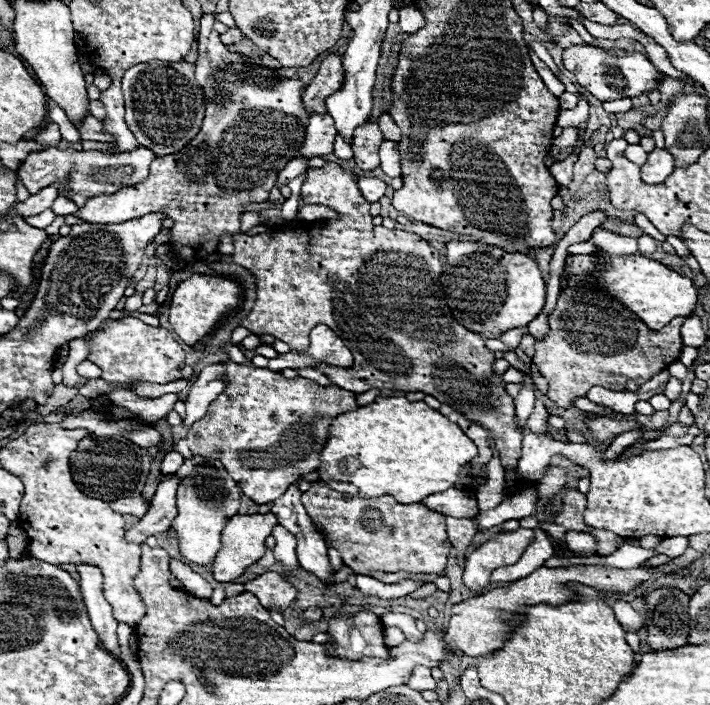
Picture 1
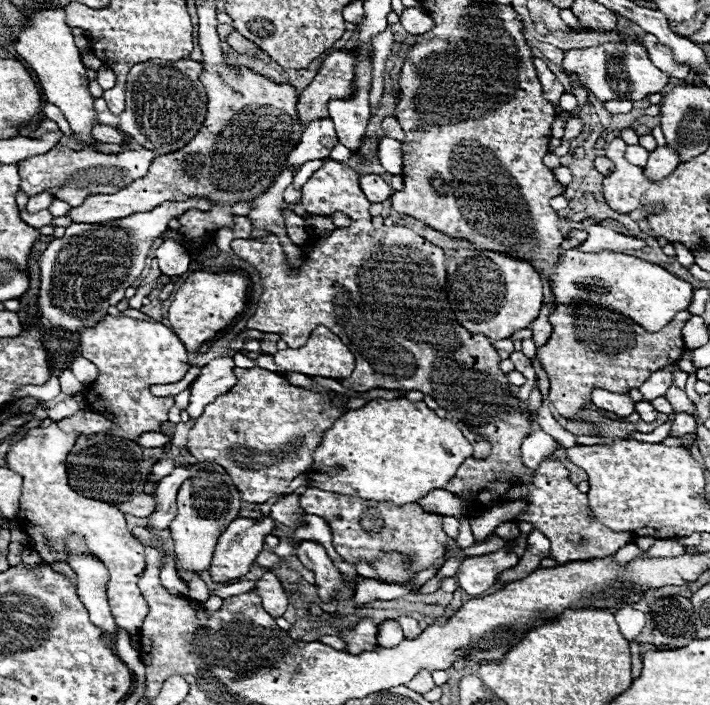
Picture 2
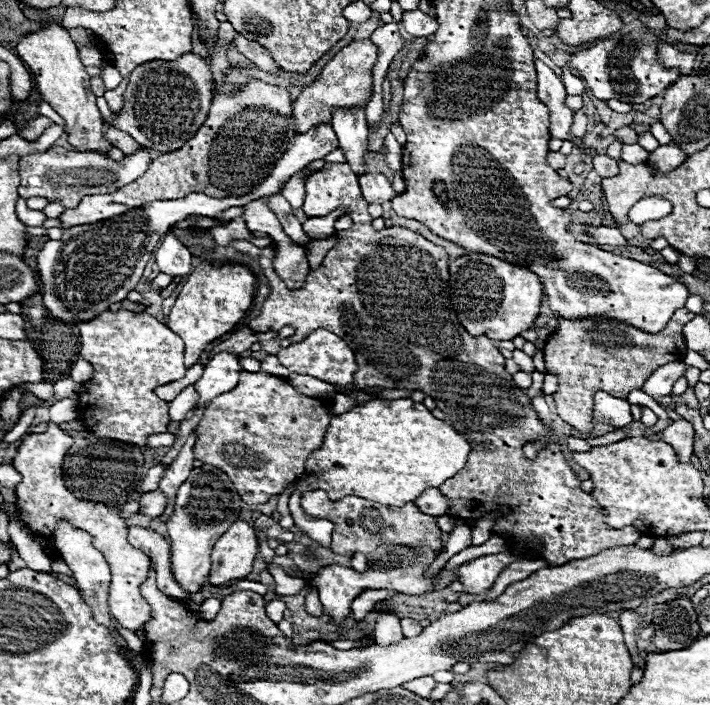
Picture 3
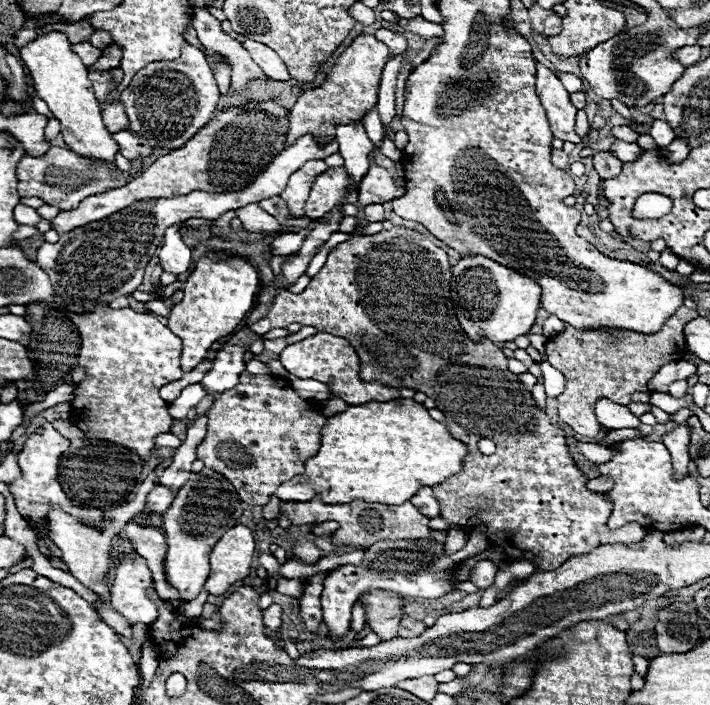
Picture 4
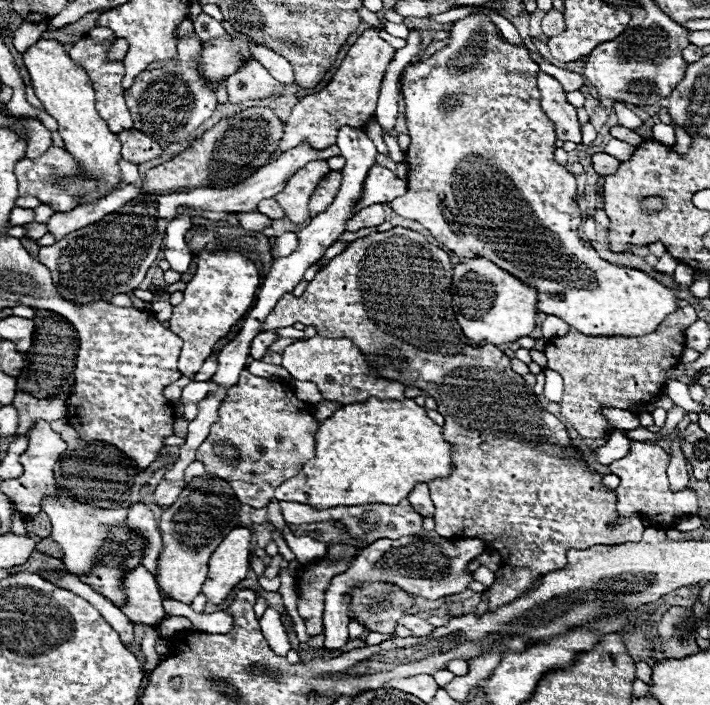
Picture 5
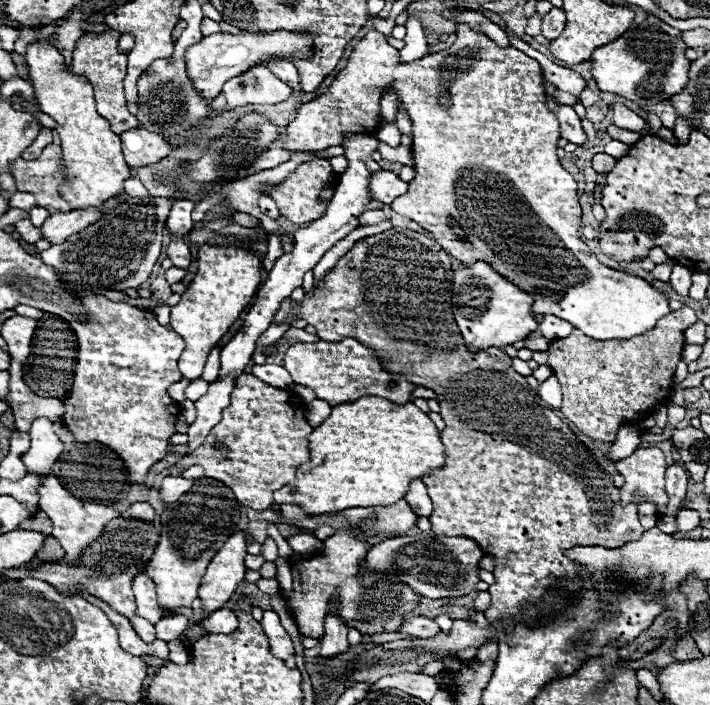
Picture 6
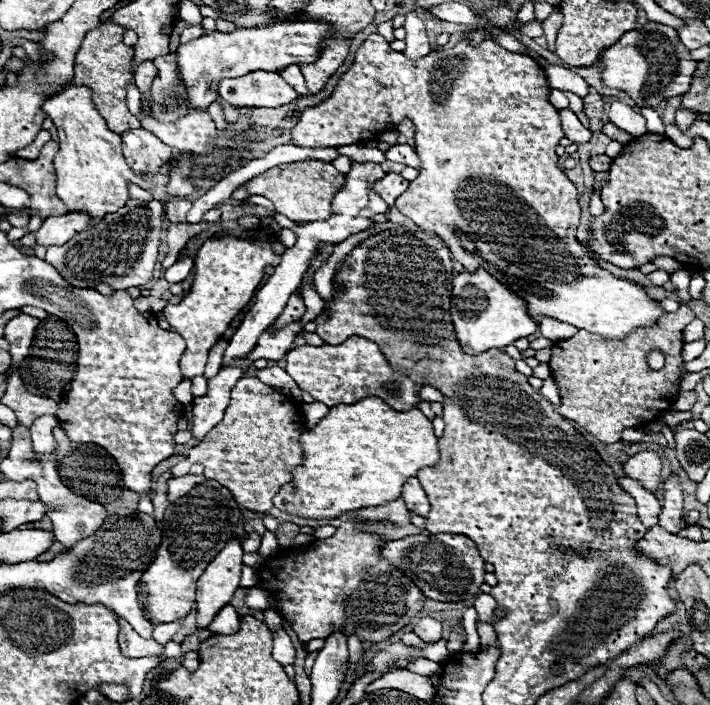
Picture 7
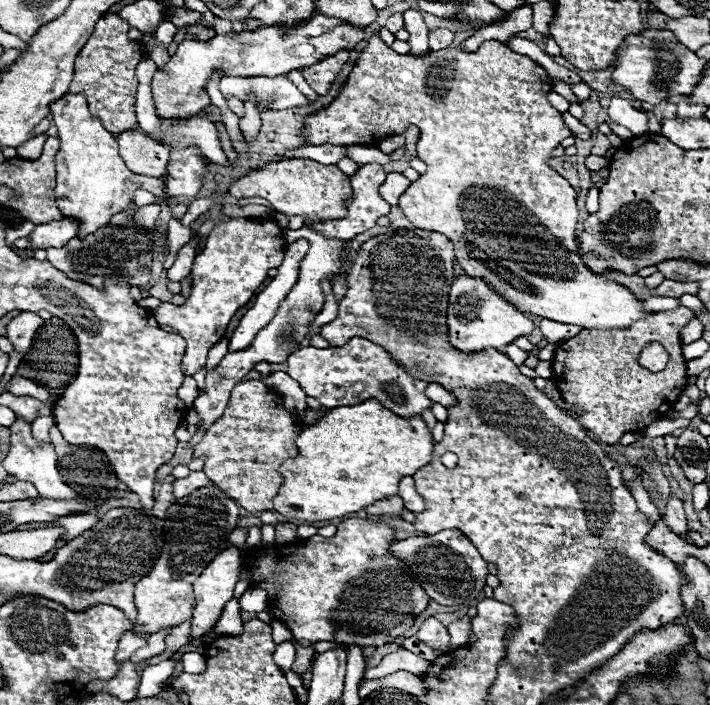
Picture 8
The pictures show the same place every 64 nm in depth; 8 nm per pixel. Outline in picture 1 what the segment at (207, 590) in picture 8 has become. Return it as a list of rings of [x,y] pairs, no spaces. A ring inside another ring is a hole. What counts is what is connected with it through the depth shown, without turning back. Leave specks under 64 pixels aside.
[[[272,512],[266,514],[236,514],[234,518],[230,518],[222,530],[222,548],[214,558],[214,578],[218,582],[232,582],[238,576],[242,576],[242,572],[254,564],[256,560],[260,560],[266,552],[266,538],[272,534],[272,528],[278,524],[276,516]]]

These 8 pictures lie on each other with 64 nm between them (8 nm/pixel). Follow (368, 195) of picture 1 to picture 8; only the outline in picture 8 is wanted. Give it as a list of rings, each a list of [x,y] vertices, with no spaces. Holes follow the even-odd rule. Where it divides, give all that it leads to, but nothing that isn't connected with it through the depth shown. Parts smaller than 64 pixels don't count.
[[[390,172],[386,176],[386,180],[382,182],[380,186],[380,196],[390,204],[390,206],[396,206],[398,204],[398,198],[406,192],[406,188],[410,186],[412,182],[408,178],[404,178],[402,174],[398,172]]]

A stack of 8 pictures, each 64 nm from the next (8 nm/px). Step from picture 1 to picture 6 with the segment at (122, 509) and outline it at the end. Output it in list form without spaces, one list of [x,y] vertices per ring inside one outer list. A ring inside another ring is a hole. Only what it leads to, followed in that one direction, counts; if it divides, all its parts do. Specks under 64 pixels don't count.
[[[166,476],[162,480],[162,486],[160,486],[160,498],[164,504],[172,504],[176,502],[186,490],[190,490],[194,484],[194,480],[186,480],[182,476]]]

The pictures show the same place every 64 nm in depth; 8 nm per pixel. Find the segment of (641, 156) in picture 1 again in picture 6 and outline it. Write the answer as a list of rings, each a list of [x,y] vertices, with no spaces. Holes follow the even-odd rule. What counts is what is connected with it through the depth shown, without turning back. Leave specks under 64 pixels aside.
[[[612,140],[612,142],[608,142],[608,144],[606,144],[606,150],[604,150],[604,152],[606,152],[606,154],[610,154],[610,156],[614,156],[614,158],[618,160],[618,158],[622,158],[628,150],[630,150],[630,146],[626,146],[624,142]]]

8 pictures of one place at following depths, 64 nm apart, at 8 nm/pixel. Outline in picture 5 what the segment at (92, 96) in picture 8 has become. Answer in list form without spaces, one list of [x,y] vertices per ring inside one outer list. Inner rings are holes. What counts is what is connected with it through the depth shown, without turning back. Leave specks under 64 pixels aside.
[[[82,38],[82,40],[78,40],[76,44],[70,46],[68,54],[72,56],[72,60],[76,60],[88,72],[88,76],[92,80],[92,86],[96,90],[96,108],[98,108],[100,116],[108,122],[108,128],[114,134],[118,134],[118,130],[130,130],[134,126],[134,122],[130,118],[130,112],[126,108],[126,104],[124,104],[124,90],[120,86],[122,76],[124,76],[124,64],[122,62],[114,64],[114,62],[106,60],[106,54],[108,54],[108,48],[110,48],[112,42],[114,40],[108,40],[104,44],[96,44],[90,38]]]

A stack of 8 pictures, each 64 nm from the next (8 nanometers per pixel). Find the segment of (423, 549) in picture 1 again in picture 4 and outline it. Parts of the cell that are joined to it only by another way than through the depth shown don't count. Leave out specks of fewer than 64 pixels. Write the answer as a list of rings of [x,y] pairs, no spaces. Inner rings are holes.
[[[314,496],[310,502],[298,502],[298,504],[284,504],[284,510],[292,524],[314,524],[324,520],[336,520],[340,528],[332,536],[334,548],[356,548],[356,550],[368,550],[374,542],[380,540],[420,540],[420,538],[432,538],[432,532],[428,528],[430,518],[420,514],[416,506],[410,502],[404,502],[402,506],[386,506],[376,502],[350,502],[350,504],[324,504],[320,496]]]

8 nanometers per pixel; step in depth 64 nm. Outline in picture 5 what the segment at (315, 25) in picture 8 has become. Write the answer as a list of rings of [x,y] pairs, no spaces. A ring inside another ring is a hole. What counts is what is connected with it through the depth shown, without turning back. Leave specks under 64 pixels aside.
[[[212,40],[210,44],[202,44],[200,54],[200,70],[206,78],[210,78],[210,84],[216,88],[222,78],[234,74],[244,60],[250,58],[248,40]]]

